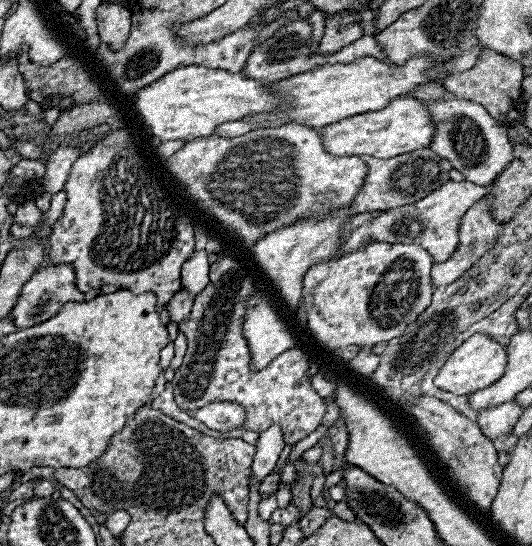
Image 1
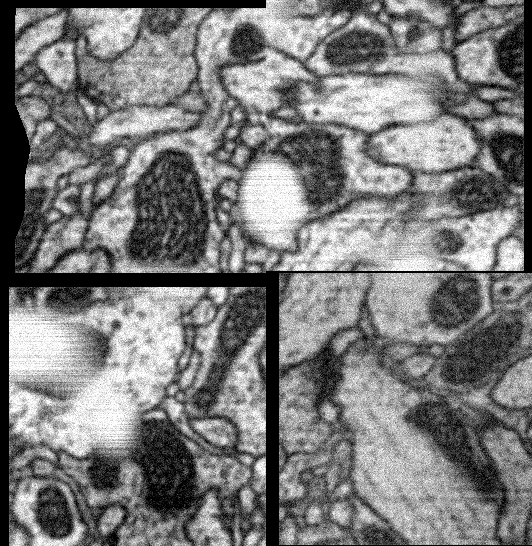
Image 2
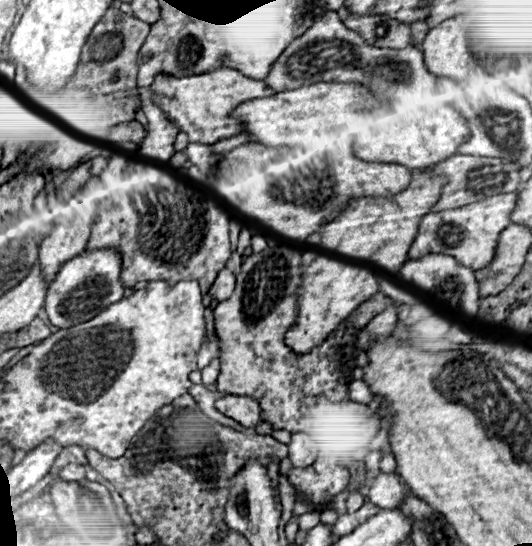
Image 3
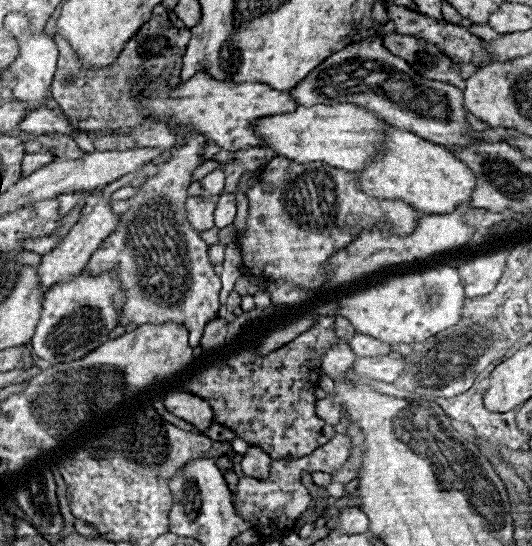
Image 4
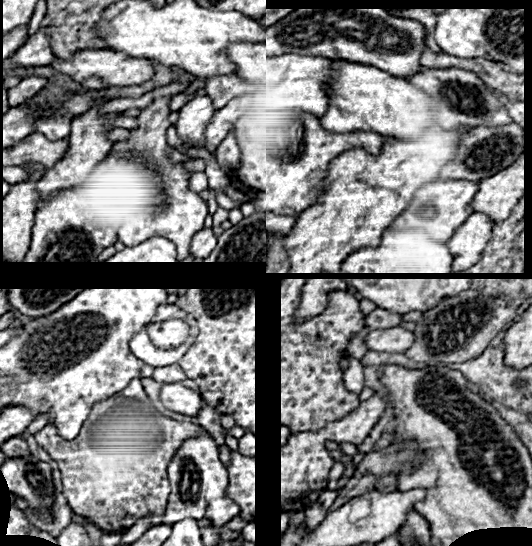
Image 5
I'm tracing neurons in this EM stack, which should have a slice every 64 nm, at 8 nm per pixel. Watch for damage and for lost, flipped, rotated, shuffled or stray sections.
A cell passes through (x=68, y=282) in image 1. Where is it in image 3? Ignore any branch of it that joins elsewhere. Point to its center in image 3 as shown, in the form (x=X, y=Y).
(x=85, y=285)

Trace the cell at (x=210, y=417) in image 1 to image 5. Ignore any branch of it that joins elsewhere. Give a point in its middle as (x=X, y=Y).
(x=176, y=396)

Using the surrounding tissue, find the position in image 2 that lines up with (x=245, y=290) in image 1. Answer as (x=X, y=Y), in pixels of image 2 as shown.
(x=260, y=318)

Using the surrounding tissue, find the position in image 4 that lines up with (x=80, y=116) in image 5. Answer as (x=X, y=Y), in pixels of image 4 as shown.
(x=95, y=185)

